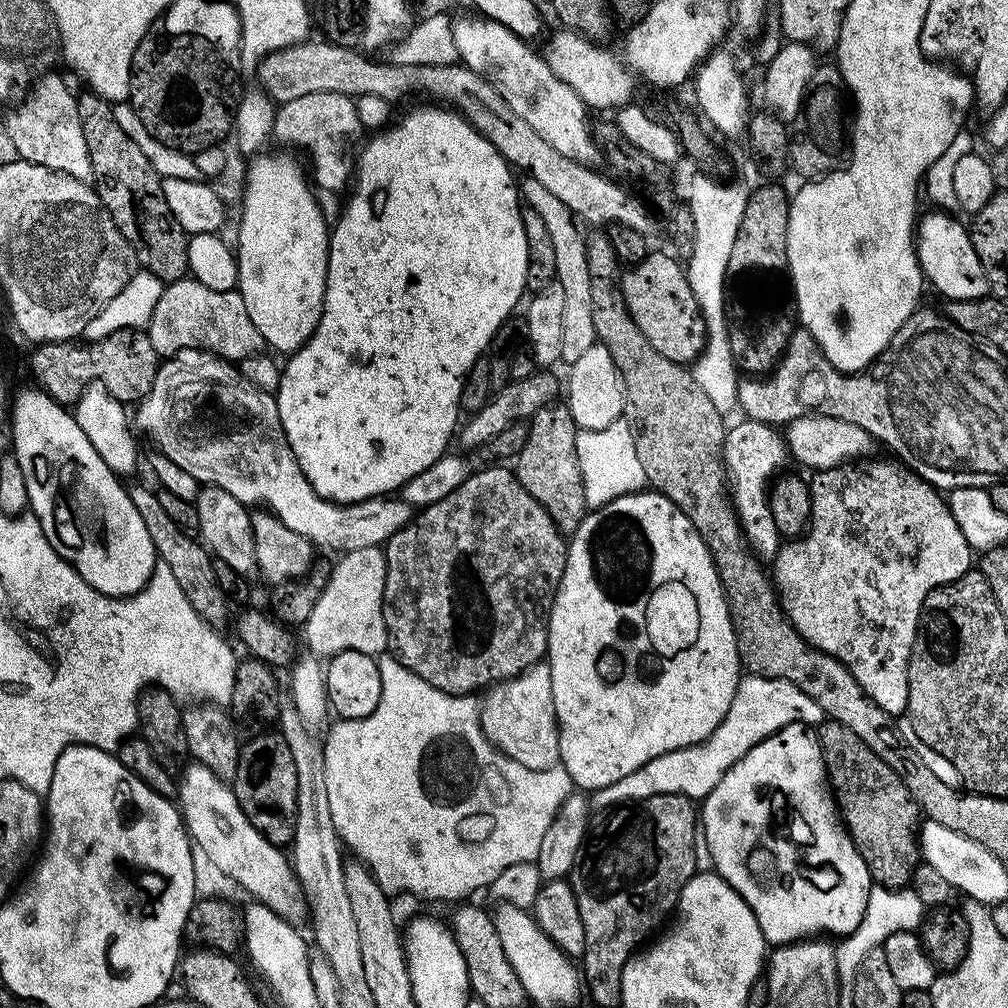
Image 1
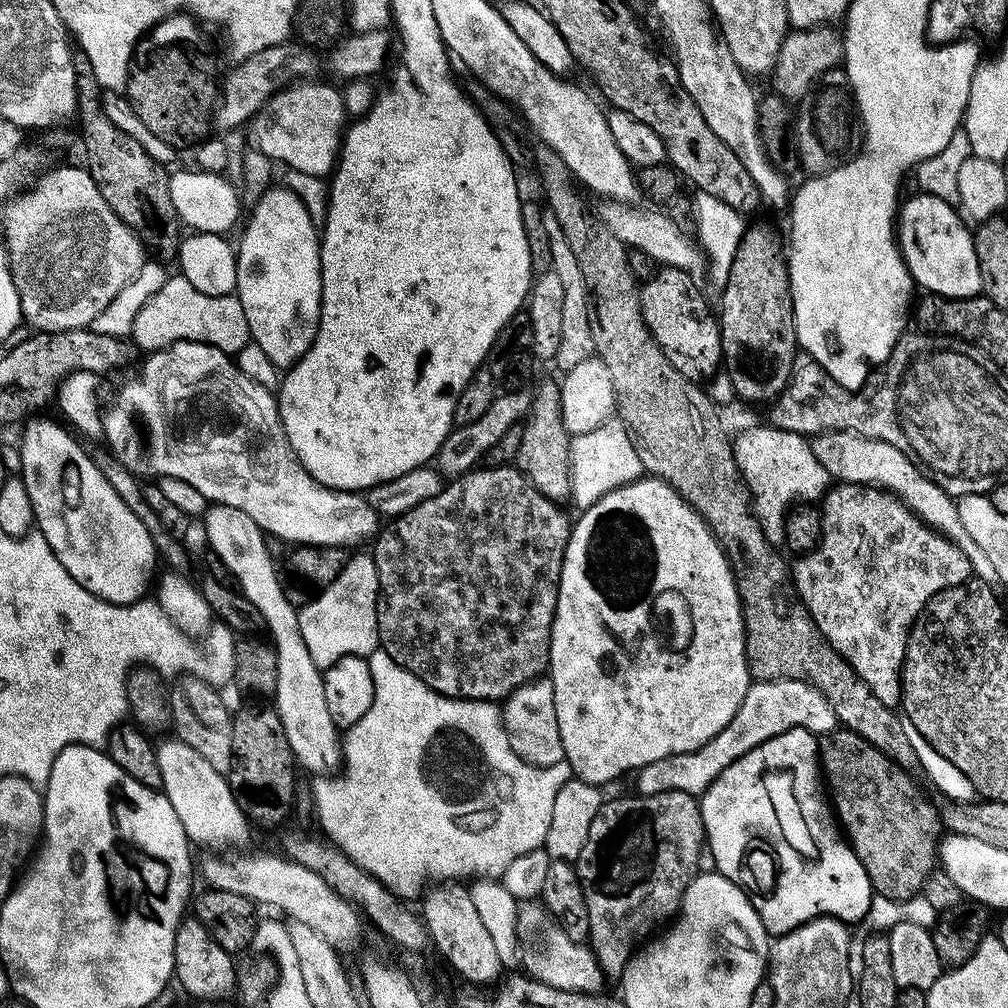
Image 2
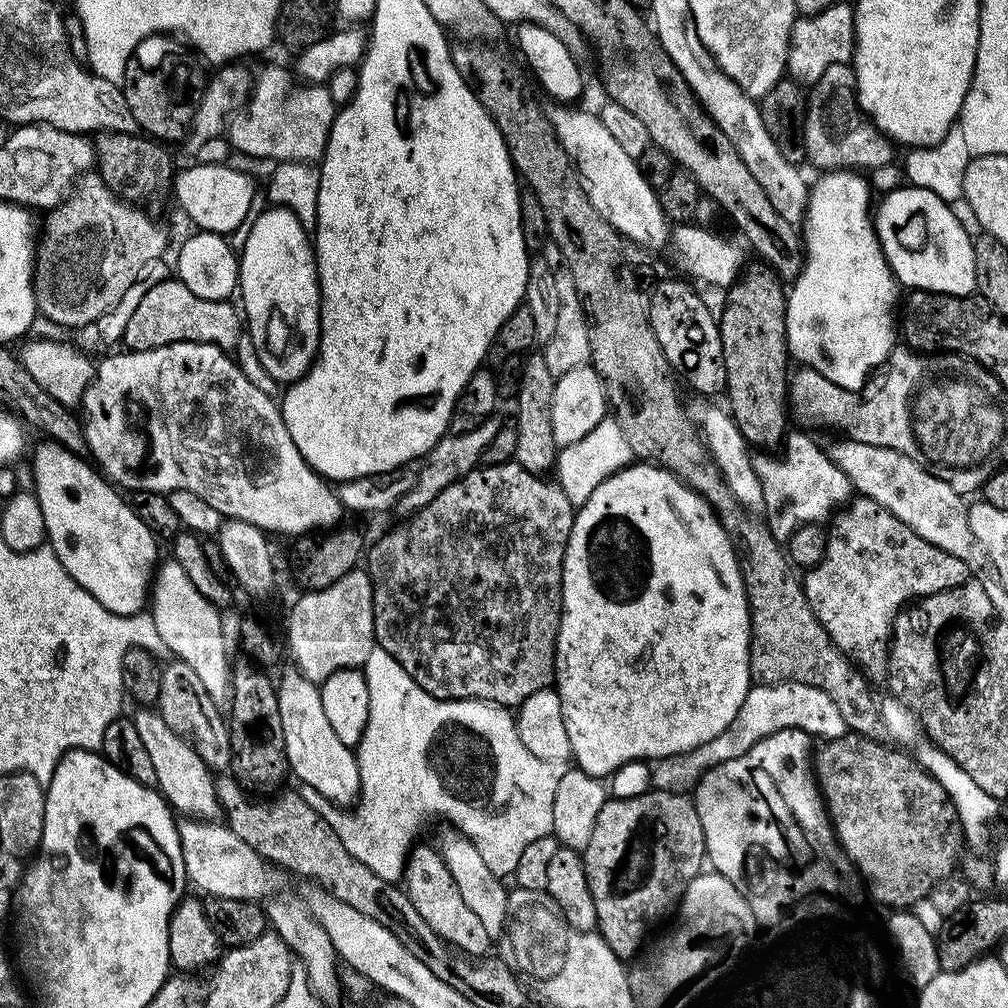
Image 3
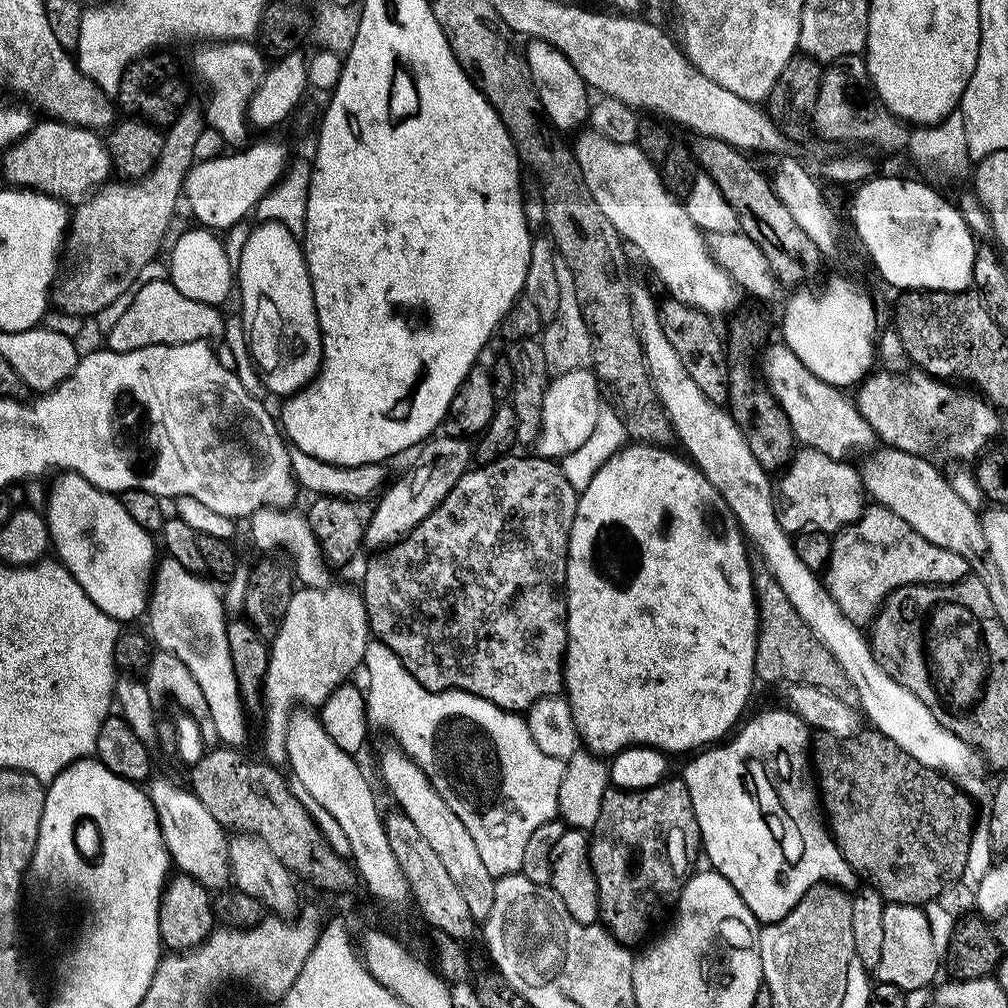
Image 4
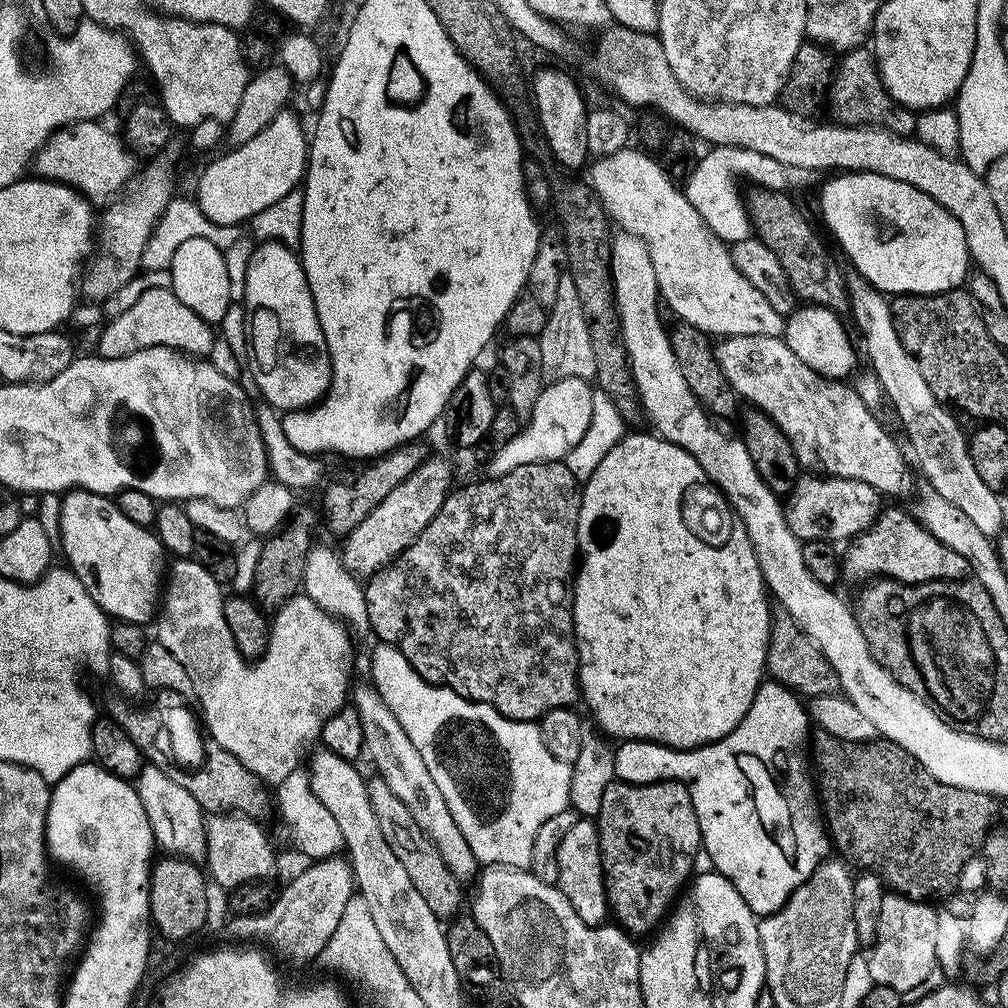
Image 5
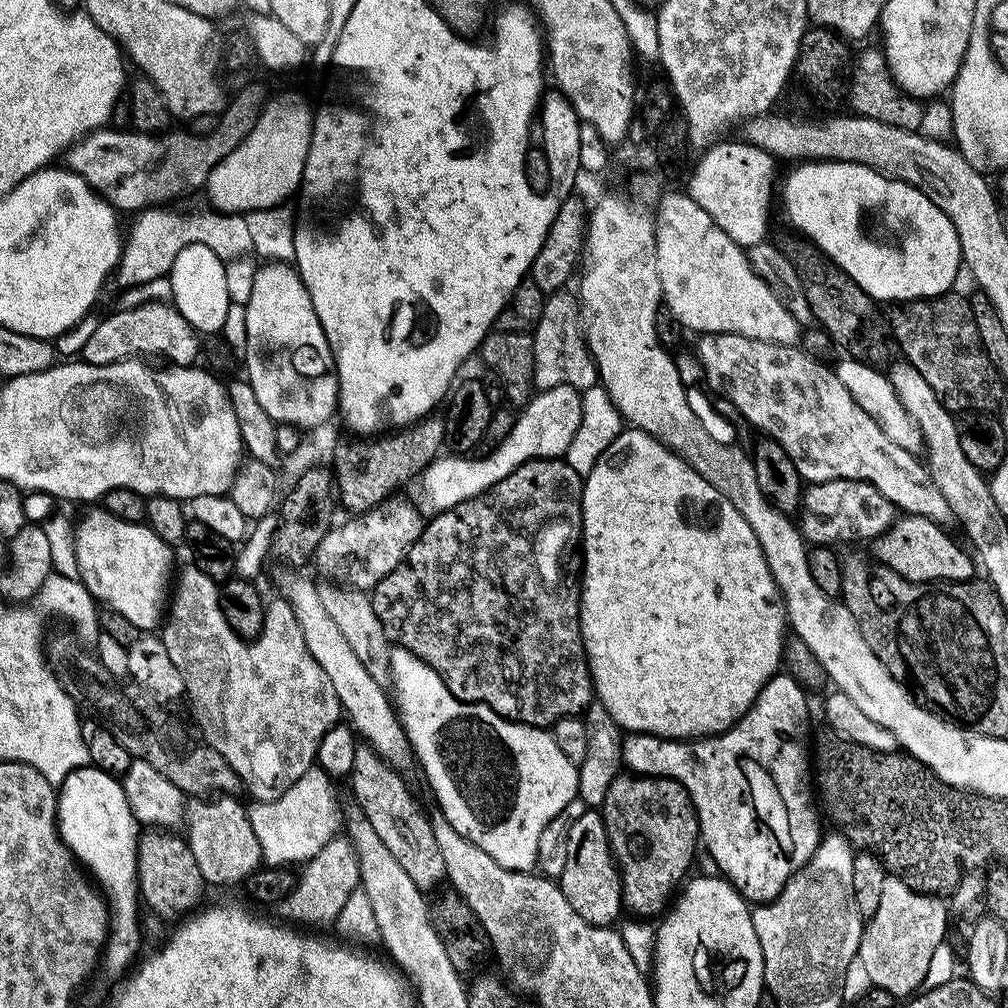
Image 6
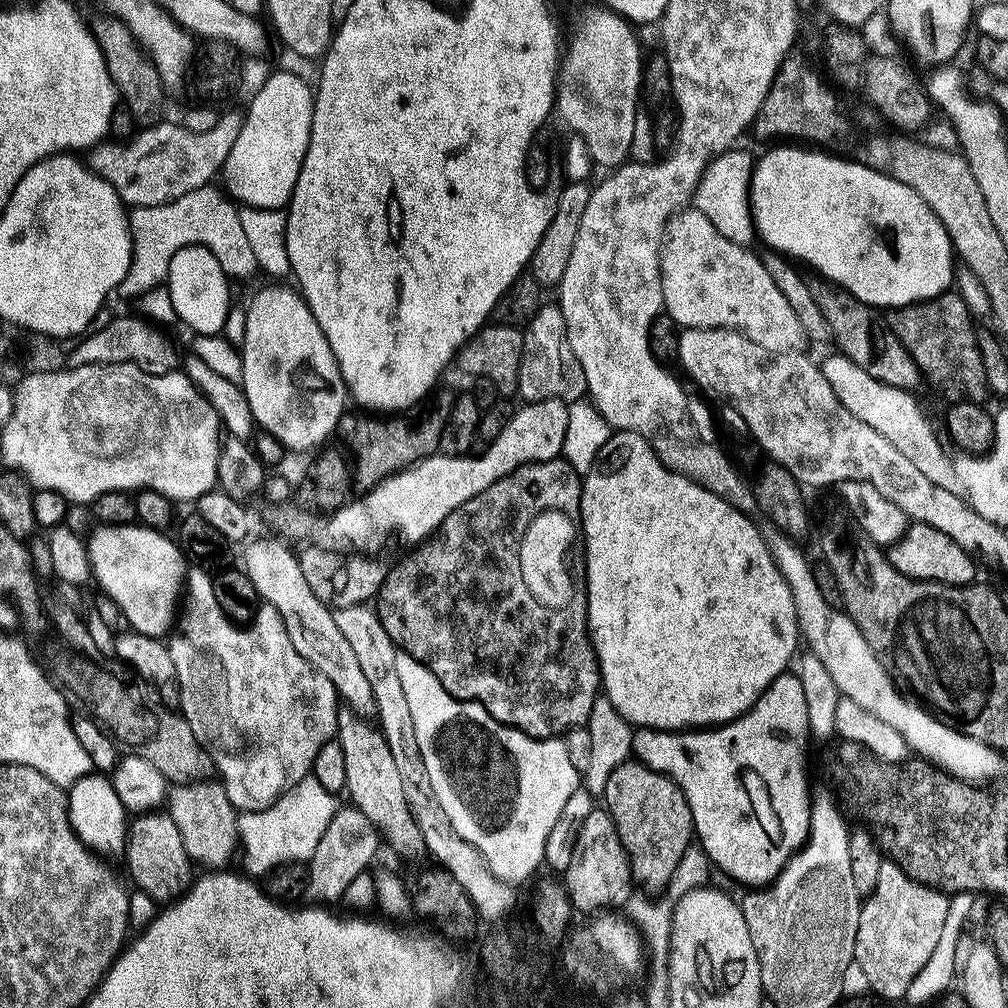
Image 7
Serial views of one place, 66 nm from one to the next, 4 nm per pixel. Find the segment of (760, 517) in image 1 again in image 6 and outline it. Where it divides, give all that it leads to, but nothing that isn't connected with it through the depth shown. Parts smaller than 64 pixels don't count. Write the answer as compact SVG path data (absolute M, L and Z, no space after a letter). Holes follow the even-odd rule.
M831 480L808 484L803 489L798 527L800 535L812 546L832 546L835 540L860 539L874 542L891 526L897 515L898 509L865 480Z

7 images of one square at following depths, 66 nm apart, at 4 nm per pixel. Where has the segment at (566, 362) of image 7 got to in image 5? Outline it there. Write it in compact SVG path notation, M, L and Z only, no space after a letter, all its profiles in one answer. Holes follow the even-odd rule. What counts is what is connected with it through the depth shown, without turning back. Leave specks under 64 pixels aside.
M564 275L558 278L558 298L554 298L552 307L548 309L548 321L539 337L540 349L542 350L542 370L549 381L561 380L562 378L582 378L591 381L596 374L596 355L590 338L588 323L584 317L584 304L578 298L578 286L574 286L574 278Z

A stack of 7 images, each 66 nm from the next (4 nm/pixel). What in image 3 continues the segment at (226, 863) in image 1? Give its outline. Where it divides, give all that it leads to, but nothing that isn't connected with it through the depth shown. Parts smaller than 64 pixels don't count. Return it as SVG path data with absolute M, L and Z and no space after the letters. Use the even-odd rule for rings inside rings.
M150 706L137 707L137 711L131 715L146 750L149 751L150 760L154 765L156 784L161 795L182 814L189 814L191 817L213 821L222 812L222 805L219 800L219 792L216 790L216 783L204 759L198 755L195 747L185 738L177 735L166 726L159 711Z

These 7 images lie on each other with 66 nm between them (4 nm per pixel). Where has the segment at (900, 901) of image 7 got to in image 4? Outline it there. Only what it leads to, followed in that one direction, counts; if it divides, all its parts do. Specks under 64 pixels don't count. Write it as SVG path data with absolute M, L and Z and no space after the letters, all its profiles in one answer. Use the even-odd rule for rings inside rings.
M885 903L884 913L882 914L882 939L882 954L874 971L875 979L879 983L898 986L904 992L915 994L919 988L926 987L935 978L940 964L942 968L942 956L934 946L934 934L930 930L930 922L923 907L914 904Z

